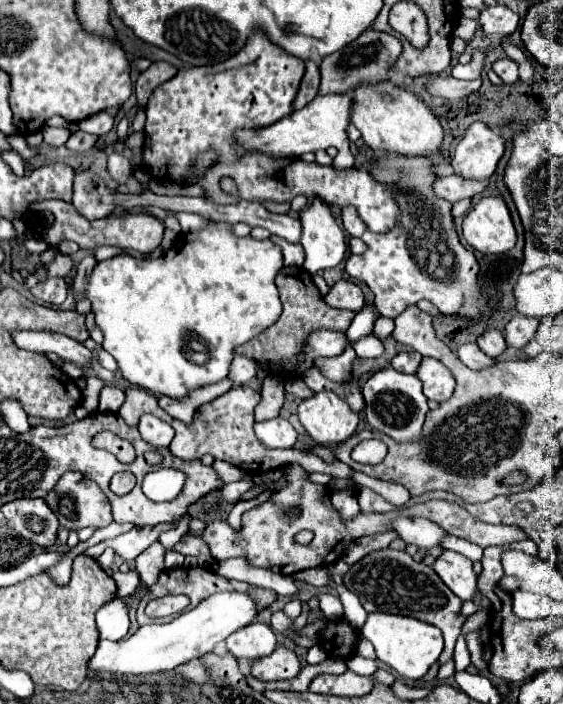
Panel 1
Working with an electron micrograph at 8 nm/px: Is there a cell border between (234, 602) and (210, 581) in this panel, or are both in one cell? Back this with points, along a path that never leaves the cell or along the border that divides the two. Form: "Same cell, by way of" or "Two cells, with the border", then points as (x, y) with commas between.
Two cells, with the border (190, 608), (197, 607), (203, 599), (215, 593), (238, 591), (252, 595), (256, 599), (260, 610)

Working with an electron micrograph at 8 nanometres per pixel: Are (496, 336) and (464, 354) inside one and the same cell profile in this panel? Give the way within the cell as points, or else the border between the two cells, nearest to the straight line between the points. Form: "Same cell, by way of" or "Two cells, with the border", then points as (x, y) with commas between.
Two cells, with the border (476, 342), (477, 345), (481, 348), (481, 351), (483, 351), (483, 353), (486, 353), (487, 355), (489, 355), (489, 357), (500, 359)

